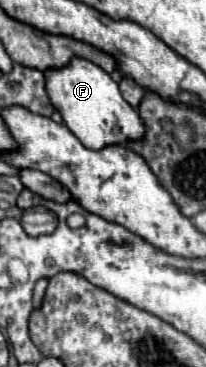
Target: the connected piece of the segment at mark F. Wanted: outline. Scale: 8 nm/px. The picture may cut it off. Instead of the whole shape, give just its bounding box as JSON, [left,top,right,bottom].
[44,57,144,147]

